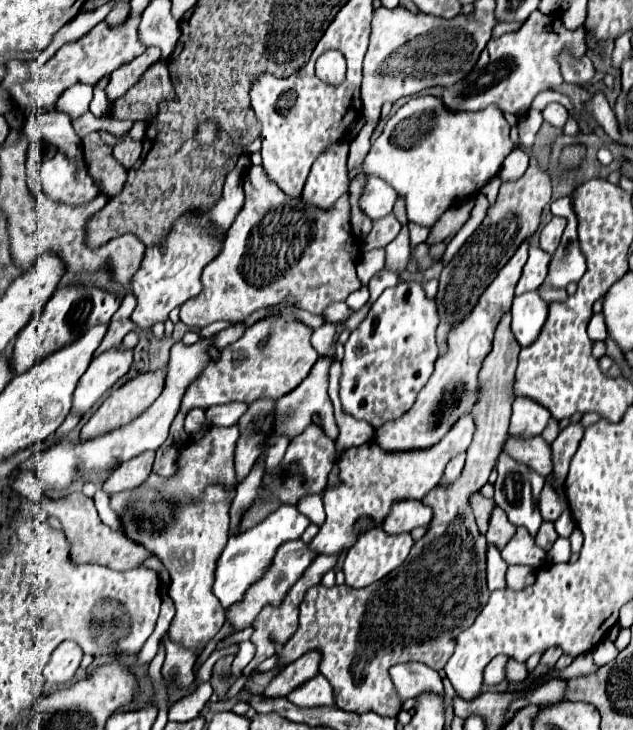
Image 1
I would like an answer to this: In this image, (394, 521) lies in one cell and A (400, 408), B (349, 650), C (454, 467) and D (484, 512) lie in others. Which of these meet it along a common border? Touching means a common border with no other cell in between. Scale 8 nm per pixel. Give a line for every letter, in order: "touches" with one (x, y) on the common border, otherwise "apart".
A: apart
B: touches (431, 510)
C: apart
D: apart

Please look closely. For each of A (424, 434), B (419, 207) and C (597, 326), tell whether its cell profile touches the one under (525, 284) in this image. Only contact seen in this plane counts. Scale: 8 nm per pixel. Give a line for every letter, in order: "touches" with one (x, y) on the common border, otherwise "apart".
A: touches (522, 270)
B: apart
C: apart

